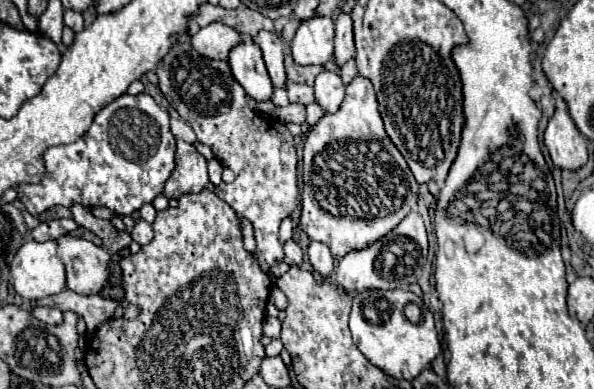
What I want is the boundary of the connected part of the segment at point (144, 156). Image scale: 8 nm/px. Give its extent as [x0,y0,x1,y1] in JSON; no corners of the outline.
[17,92,175,216]

